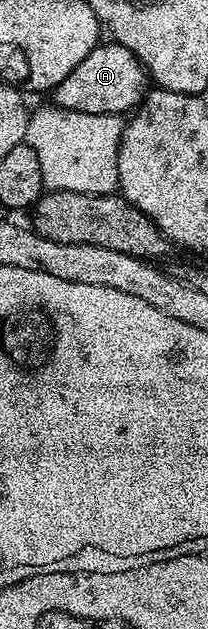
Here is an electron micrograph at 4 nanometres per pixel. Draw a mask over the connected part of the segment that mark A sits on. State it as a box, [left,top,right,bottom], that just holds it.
[54,41,150,115]

